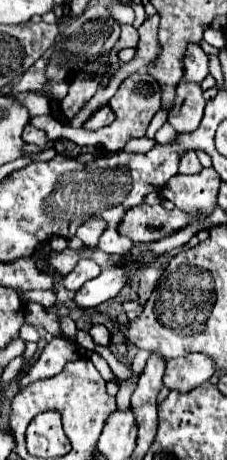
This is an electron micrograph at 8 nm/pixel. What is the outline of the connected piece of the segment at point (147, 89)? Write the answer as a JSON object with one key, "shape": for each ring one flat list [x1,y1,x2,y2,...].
{"shape":[[133,73,133,75,129,75,129,77,121,83,119,91,111,97,109,105,111,105,111,109,115,111,117,119,115,119,111,125,101,127,101,129,95,129,95,131,83,129,83,127,81,127,81,129,73,129,73,127,67,125,67,123,59,123,59,121,53,119,51,115,31,117,29,123,33,123,35,127,39,127,41,131,45,131,51,141,69,139,69,141,77,143,79,147,103,145,107,151,117,153,117,151,121,151,121,149,125,147,125,143,127,143,129,139,133,139,133,137,143,137,143,135,145,135,145,131,147,131,147,127,149,127,153,115,155,115,155,113,159,111,159,107,161,107,161,89,159,89,157,81,153,81,151,77,147,77,147,73]]}

